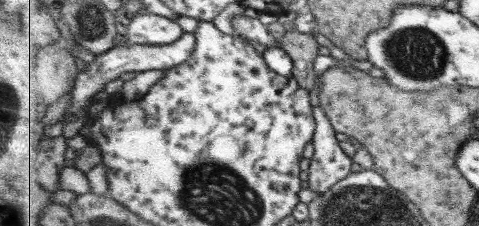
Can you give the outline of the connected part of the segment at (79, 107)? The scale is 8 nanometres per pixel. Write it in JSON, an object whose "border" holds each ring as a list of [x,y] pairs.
{"border":[[[194,32],[184,33],[181,39],[178,39],[175,43],[163,44],[163,45],[143,45],[143,44],[129,44],[125,46],[117,46],[112,50],[98,54],[95,57],[92,64],[87,65],[87,69],[78,73],[76,77],[76,84],[72,91],[72,99],[70,104],[67,106],[65,114],[54,120],[52,129],[56,131],[61,126],[65,125],[68,120],[67,114],[81,115],[85,111],[85,107],[91,103],[91,99],[103,91],[105,83],[109,83],[111,79],[117,79],[119,75],[127,73],[129,71],[145,72],[151,70],[167,70],[173,66],[181,65],[191,59],[192,53],[195,51],[197,40]]]}

